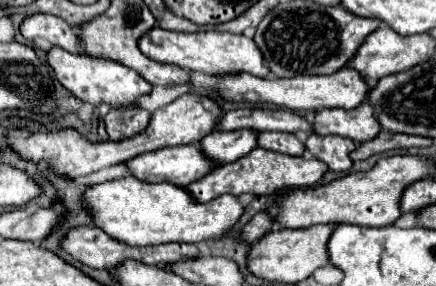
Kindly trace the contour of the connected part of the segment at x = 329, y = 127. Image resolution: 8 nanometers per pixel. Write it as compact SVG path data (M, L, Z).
M364 102L354 110L318 110L314 114L314 130L322 136L336 134L350 138L356 144L364 144L374 140L382 128L370 104Z

